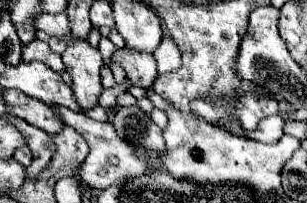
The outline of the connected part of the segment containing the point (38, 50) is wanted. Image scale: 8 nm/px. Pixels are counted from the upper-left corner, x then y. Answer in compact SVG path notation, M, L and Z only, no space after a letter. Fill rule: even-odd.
M33 40L31 44L23 46L23 60L25 62L33 62L33 60L39 60L43 64L47 64L51 70L55 72L63 72L65 66L61 62L61 56L51 52L49 44L47 42L41 42L41 40Z

